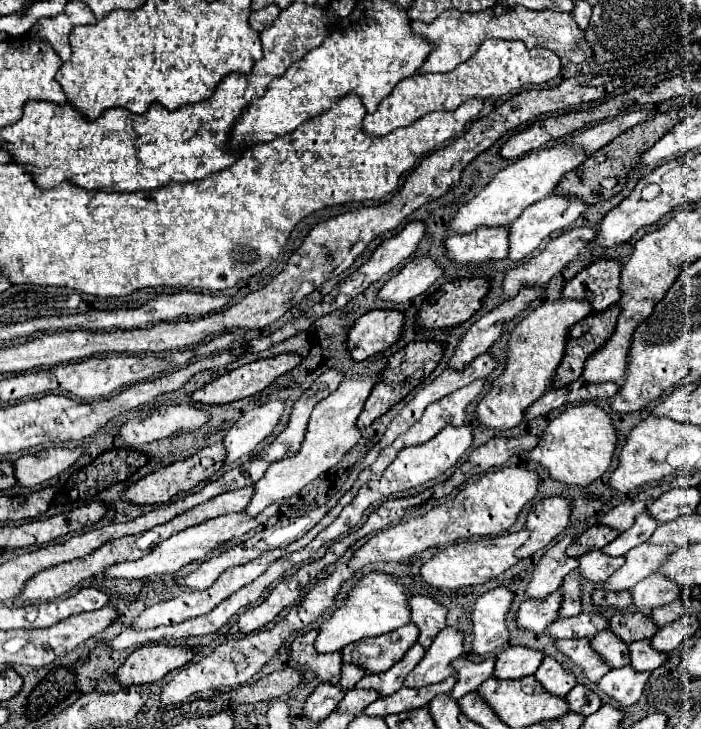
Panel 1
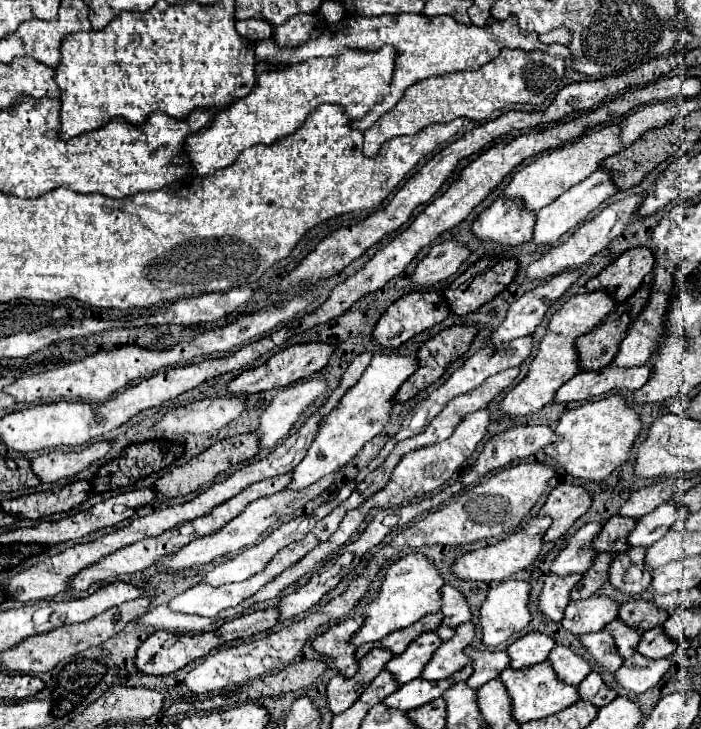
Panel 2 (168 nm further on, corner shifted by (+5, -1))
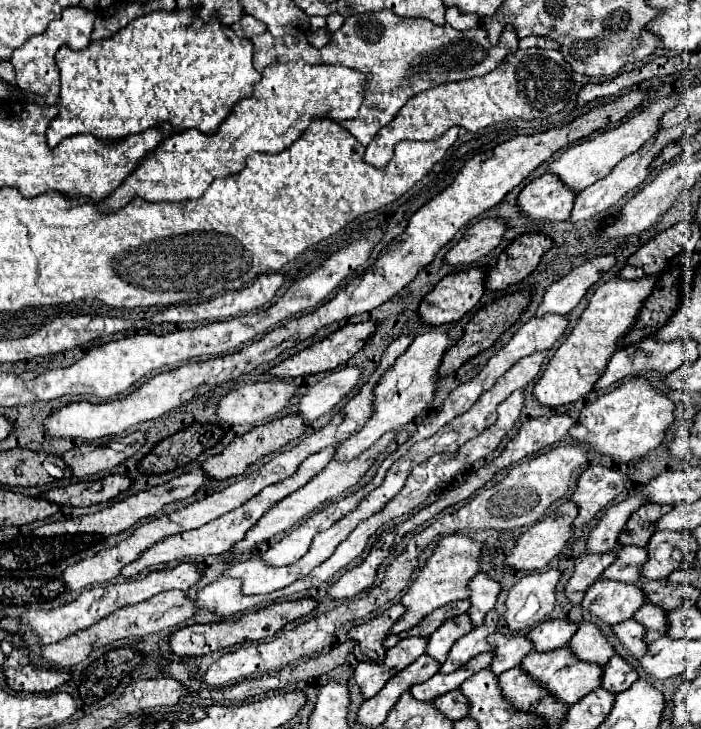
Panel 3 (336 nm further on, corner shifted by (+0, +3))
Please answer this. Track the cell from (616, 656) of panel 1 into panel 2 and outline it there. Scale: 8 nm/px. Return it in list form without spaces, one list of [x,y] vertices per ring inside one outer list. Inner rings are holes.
[[[614,620],[610,622],[610,626],[606,626],[606,630],[614,636],[616,648],[622,658],[630,658],[636,652],[636,646],[642,638],[638,628],[630,628],[628,624],[622,624],[622,620]]]

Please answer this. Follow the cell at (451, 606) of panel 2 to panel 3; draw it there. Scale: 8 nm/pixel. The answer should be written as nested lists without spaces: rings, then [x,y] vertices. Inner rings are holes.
[[[477,574],[469,582],[469,590],[471,590],[471,594],[467,600],[471,602],[471,608],[467,610],[467,616],[471,618],[473,628],[477,628],[483,624],[485,614],[495,606],[495,600],[499,594],[499,584],[493,582],[491,578],[487,578],[485,574]]]

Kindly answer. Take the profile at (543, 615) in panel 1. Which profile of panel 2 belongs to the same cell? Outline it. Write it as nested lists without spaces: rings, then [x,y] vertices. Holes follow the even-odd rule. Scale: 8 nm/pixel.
[[[548,574],[538,608],[544,616],[552,618],[554,622],[560,622],[564,618],[564,608],[570,602],[570,590],[582,580],[582,574],[568,574],[568,576],[558,576],[558,574]]]

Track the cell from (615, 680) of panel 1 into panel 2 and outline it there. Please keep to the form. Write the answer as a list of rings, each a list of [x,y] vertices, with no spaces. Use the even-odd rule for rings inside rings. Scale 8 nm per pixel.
[[[634,654],[620,666],[620,670],[616,672],[616,678],[624,690],[640,694],[656,686],[662,680],[662,676],[672,668],[672,664],[674,664],[672,658],[652,660],[642,654]]]

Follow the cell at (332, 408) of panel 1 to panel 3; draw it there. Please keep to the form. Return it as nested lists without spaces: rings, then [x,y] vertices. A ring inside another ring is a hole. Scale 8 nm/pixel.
[[[427,332],[427,334],[415,336],[413,342],[409,344],[409,348],[401,354],[401,358],[395,360],[395,364],[377,382],[377,386],[373,390],[373,394],[375,394],[373,414],[371,414],[369,422],[363,426],[361,432],[347,438],[347,442],[337,444],[339,450],[335,450],[333,460],[357,458],[377,438],[381,438],[383,434],[387,434],[391,430],[397,430],[399,426],[411,422],[415,416],[425,412],[427,404],[433,400],[433,392],[435,392],[437,382],[439,382],[439,378],[435,378],[435,374],[437,374],[437,368],[441,364],[441,356],[451,344],[453,344],[453,340],[449,340],[447,334],[443,334],[443,332]]]

